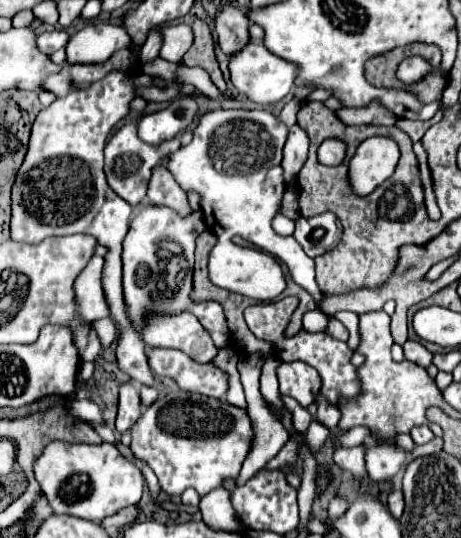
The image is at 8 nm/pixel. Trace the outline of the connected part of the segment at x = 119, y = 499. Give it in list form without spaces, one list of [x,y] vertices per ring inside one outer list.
[[[50,442],[40,458],[34,462],[34,474],[56,514],[68,514],[90,522],[102,522],[118,510],[138,504],[142,498],[142,472],[124,458],[114,444],[66,444]]]

